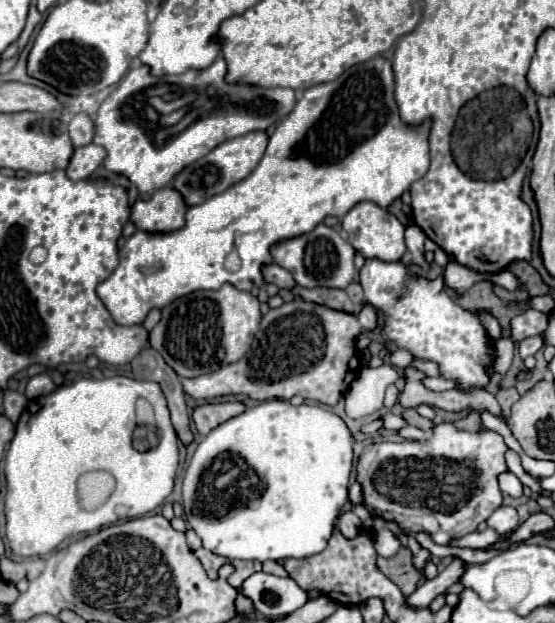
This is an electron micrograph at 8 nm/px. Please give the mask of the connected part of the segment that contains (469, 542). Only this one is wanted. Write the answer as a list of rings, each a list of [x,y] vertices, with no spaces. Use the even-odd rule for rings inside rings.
[[[487,527],[484,531],[475,531],[459,539],[454,539],[449,544],[452,547],[458,548],[486,548],[489,545],[494,544],[500,539],[500,535],[490,527]]]

